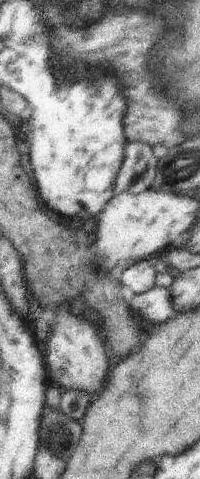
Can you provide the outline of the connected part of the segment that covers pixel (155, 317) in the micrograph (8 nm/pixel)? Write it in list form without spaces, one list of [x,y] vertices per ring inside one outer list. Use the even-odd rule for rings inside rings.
[[[153,287],[147,292],[128,295],[131,313],[134,310],[147,322],[163,322],[173,312],[170,290],[164,287]]]

